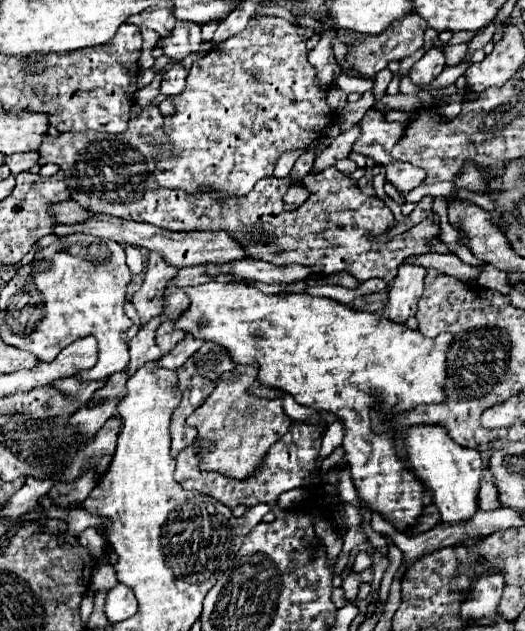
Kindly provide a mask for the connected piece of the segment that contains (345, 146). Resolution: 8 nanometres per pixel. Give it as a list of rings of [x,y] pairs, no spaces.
[[[354,124],[350,130],[346,130],[340,136],[336,136],[332,140],[332,144],[320,156],[316,156],[314,166],[312,166],[312,172],[320,172],[324,168],[330,168],[330,166],[334,166],[336,160],[346,158],[350,154],[350,150],[352,150],[352,144],[358,138],[358,134],[362,134],[362,132],[358,130],[358,124]]]

